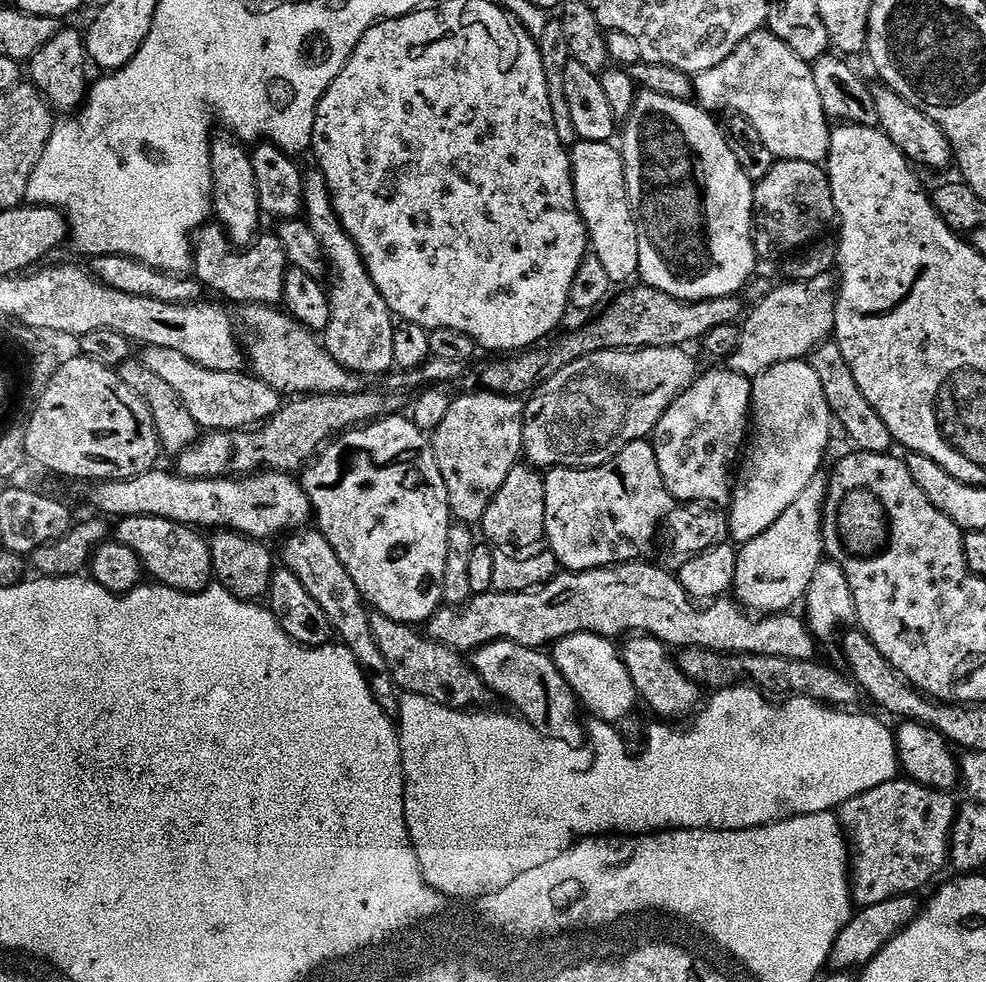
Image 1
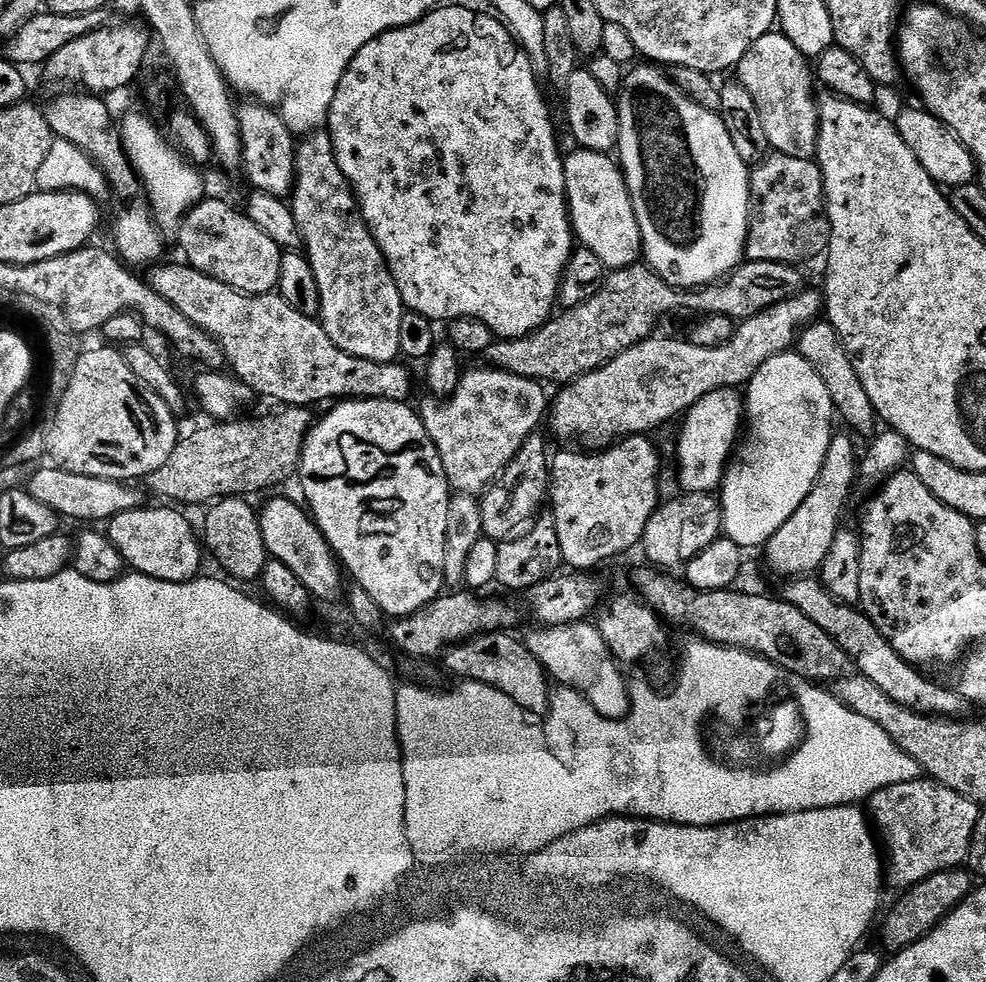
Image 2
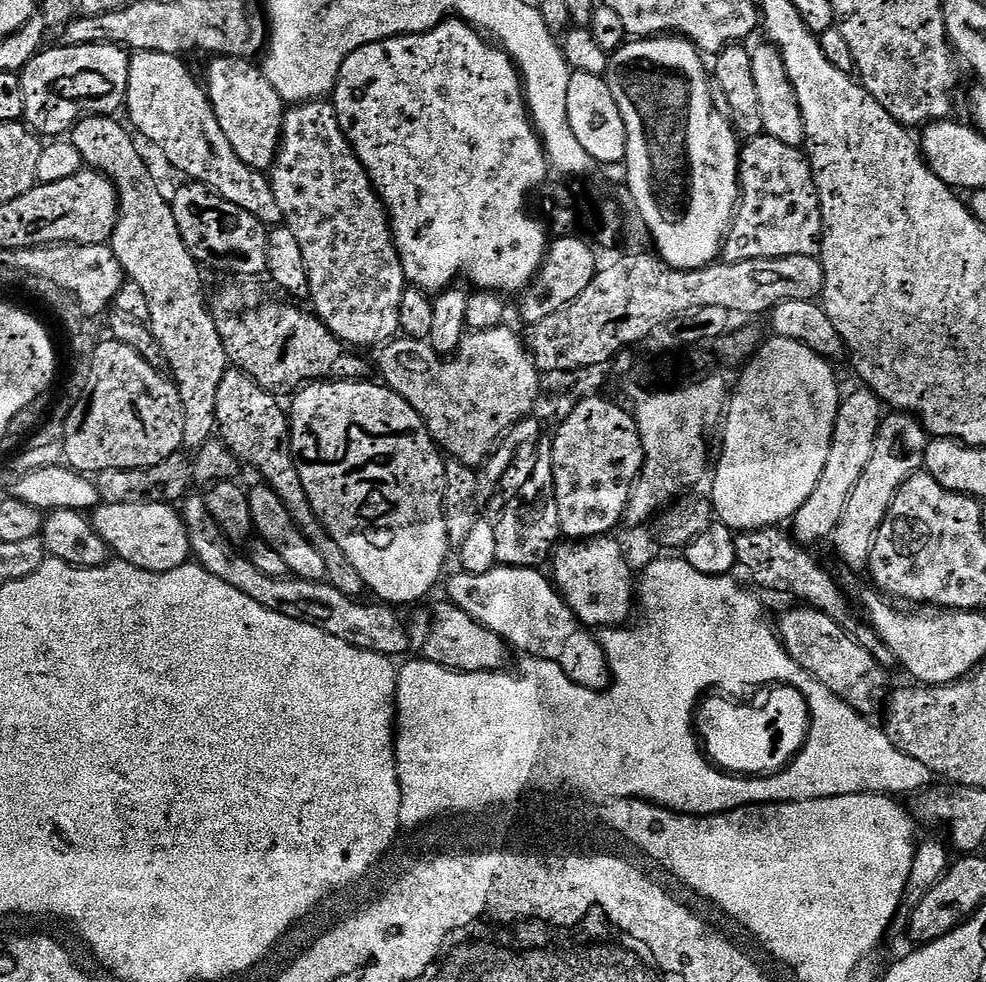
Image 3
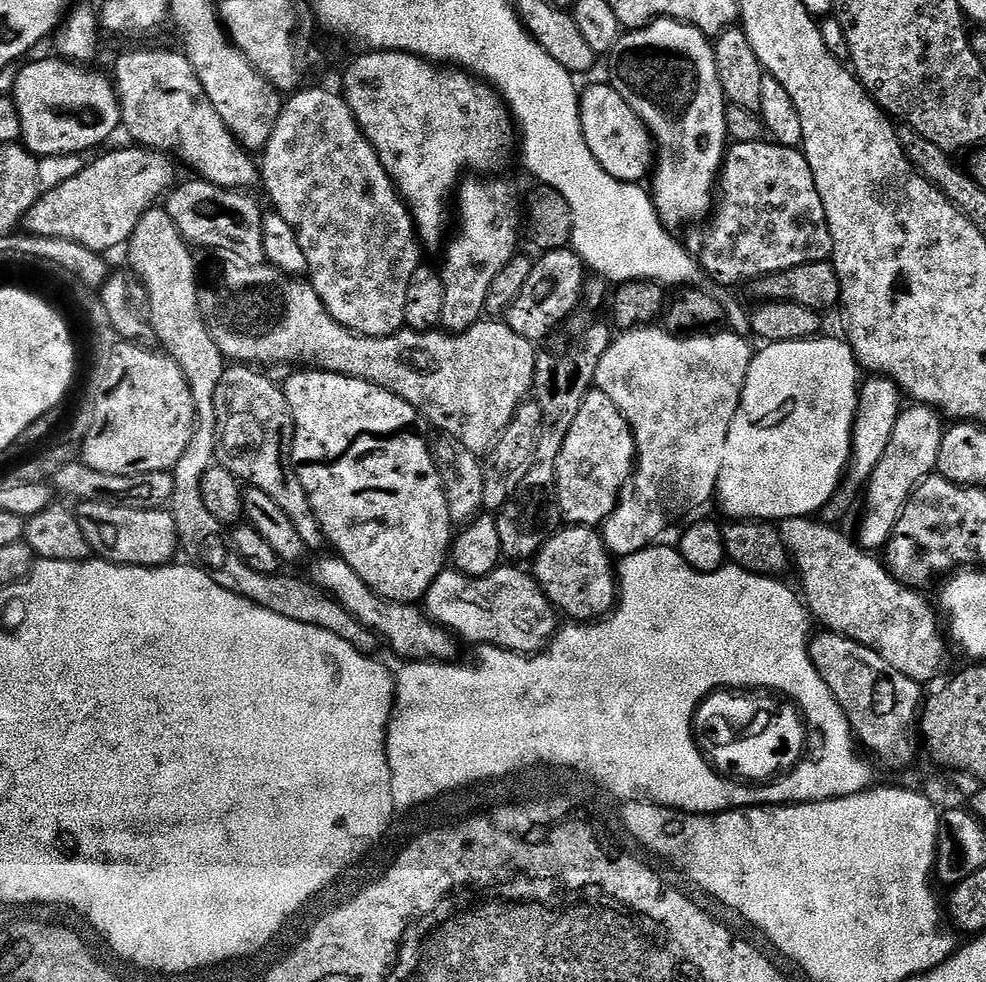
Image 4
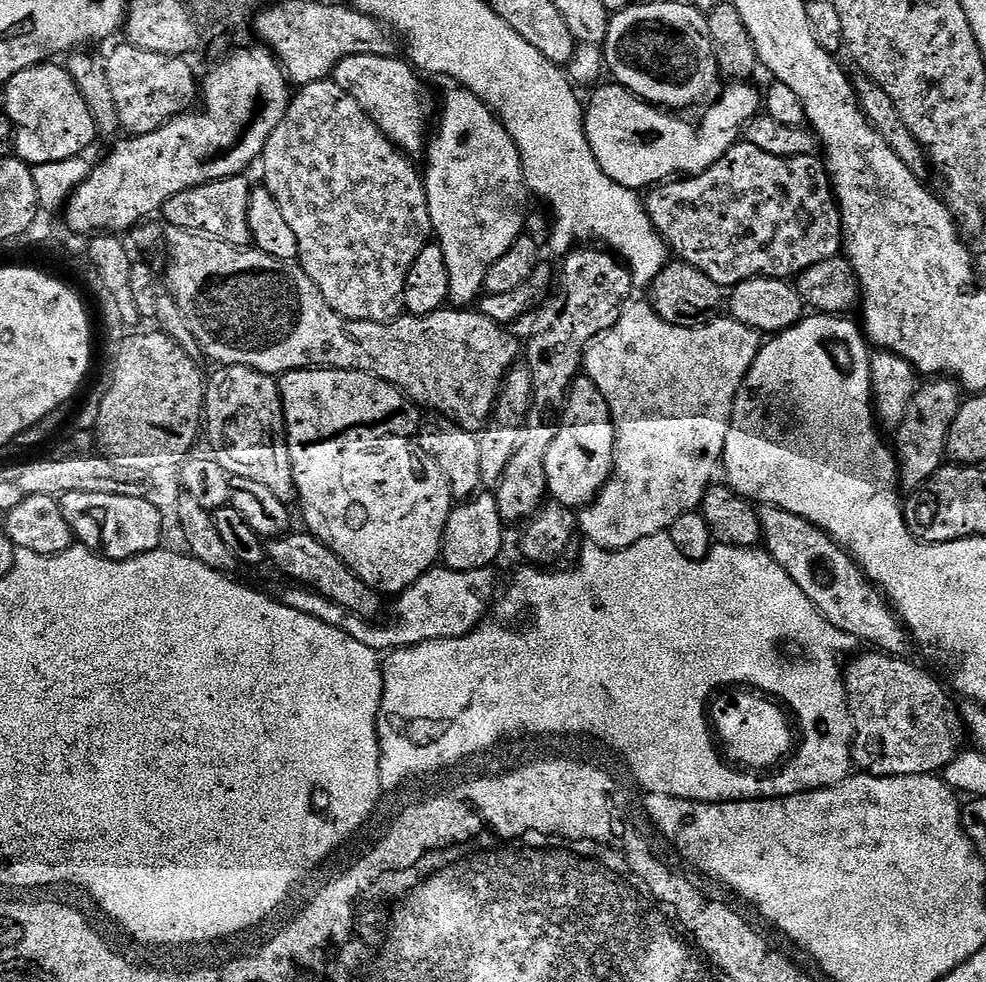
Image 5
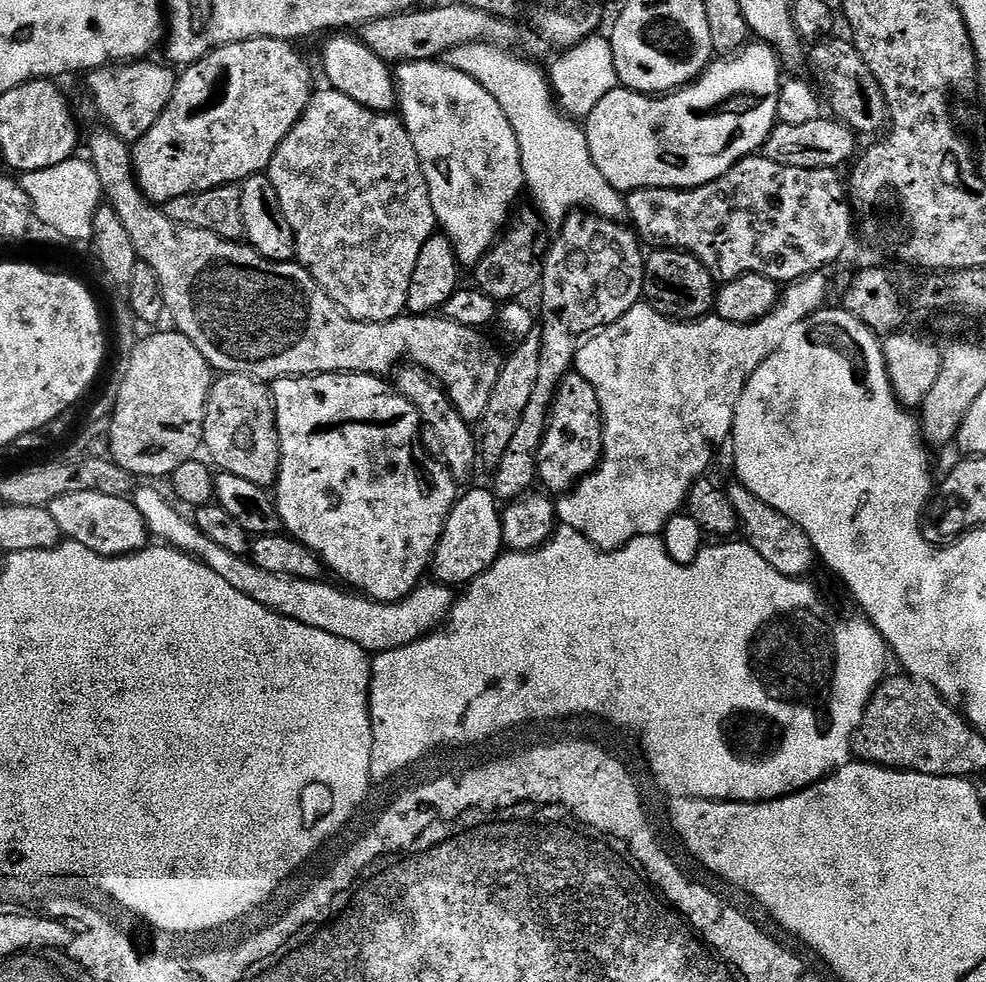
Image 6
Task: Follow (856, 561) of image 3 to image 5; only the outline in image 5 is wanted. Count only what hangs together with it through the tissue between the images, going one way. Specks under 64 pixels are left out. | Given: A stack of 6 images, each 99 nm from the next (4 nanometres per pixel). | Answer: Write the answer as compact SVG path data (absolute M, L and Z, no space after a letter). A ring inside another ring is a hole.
M938 378L925 384L928 384L925 388L924 385L917 387L910 410L906 410L906 418L902 418L900 427L894 432L894 451L898 457L900 478L905 485L927 484L945 463L948 435L962 403L962 389L955 379Z

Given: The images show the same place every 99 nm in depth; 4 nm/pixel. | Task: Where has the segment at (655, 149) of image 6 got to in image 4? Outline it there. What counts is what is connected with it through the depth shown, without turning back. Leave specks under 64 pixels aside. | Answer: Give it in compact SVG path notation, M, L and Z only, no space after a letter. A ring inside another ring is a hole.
M611 83L592 84L580 92L580 122L582 134L586 138L586 146L598 158L602 170L627 184L634 184L644 179L654 168L654 141L648 128L630 110L630 106L612 88Z

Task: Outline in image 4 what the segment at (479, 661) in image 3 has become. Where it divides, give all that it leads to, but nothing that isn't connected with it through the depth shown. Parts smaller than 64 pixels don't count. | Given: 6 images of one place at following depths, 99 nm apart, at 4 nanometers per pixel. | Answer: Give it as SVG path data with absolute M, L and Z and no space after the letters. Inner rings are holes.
M334 554L320 556L311 564L306 574L311 583L335 597L352 617L358 618L383 641L385 639L403 661L448 662L455 657L453 654L456 642L447 629L428 619L423 609L415 603L399 603L378 595L366 586L362 578L340 557Z

